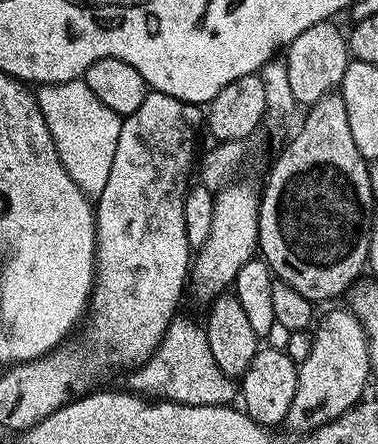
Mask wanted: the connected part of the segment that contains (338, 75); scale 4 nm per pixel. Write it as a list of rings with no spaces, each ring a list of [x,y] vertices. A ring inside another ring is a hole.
[[[332,20],[314,24],[314,28],[306,28],[306,32],[300,33],[286,48],[293,100],[301,107],[315,105],[333,93],[344,79],[350,61],[348,40],[345,31],[340,31],[336,24]]]

